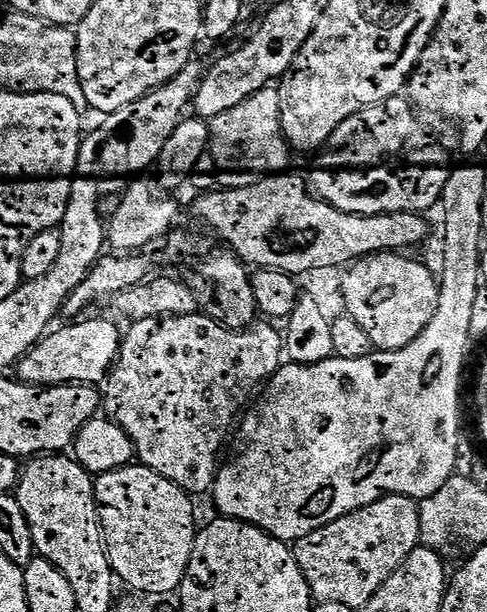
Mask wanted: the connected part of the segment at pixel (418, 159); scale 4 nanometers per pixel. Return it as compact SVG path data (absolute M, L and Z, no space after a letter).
M399 96L390 98L386 104L367 106L361 112L349 116L349 120L342 122L322 147L318 155L320 158L311 170L309 186L314 197L329 203L343 214L373 216L430 211L445 188L449 166L446 166L447 158L443 155L442 148L434 146L427 139L427 134L419 127L418 120L420 121L416 111Z

